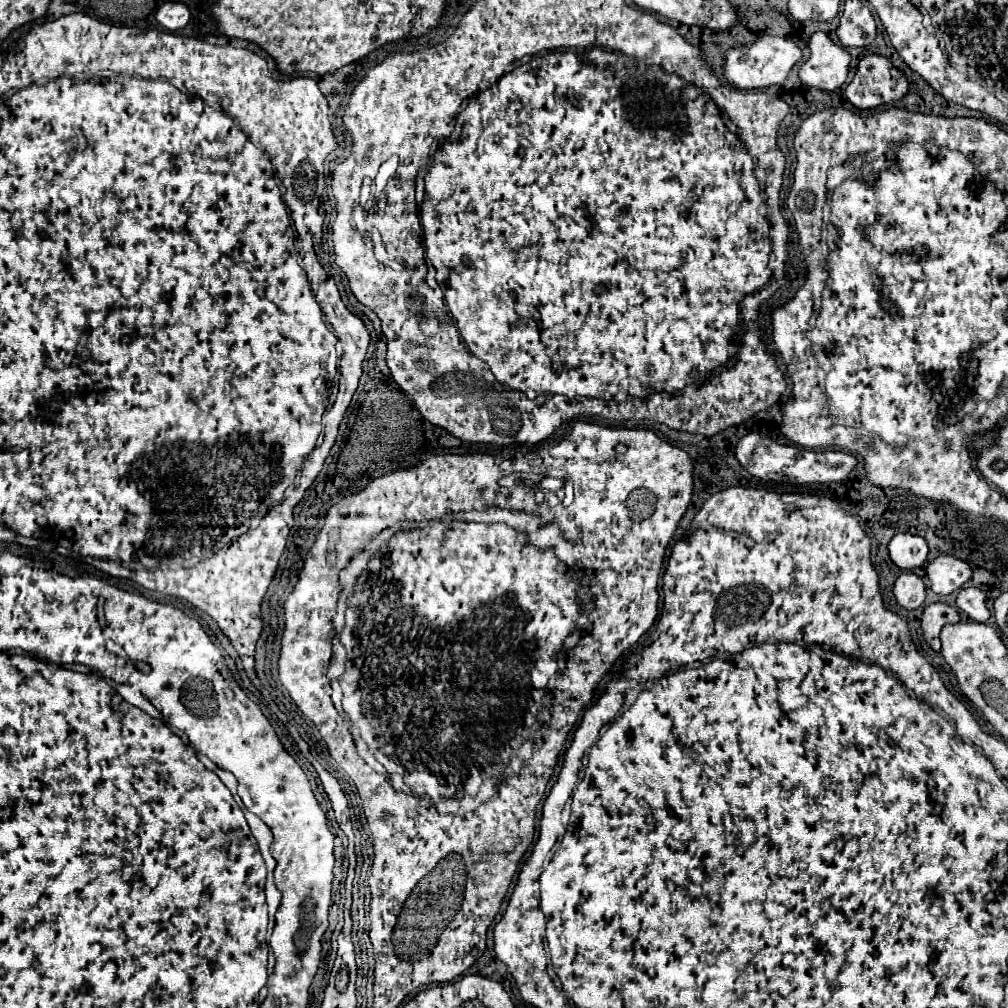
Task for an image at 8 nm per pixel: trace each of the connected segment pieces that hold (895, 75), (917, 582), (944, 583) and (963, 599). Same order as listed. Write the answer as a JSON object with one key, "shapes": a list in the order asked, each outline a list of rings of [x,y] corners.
{"shapes":[[[[880,54],[864,56],[856,68],[852,84],[846,88],[848,100],[860,108],[876,108],[900,100],[908,92],[908,82],[892,62]]],[[[904,572],[896,578],[894,582],[894,598],[896,602],[902,606],[902,608],[920,608],[924,598],[926,598],[926,588],[924,588],[924,582],[920,576],[912,574],[912,572]]],[[[938,556],[926,566],[926,574],[930,580],[930,588],[936,594],[952,594],[954,590],[962,588],[970,576],[972,570],[966,562],[954,558],[954,556]]],[[[962,588],[956,598],[956,608],[964,612],[970,620],[986,622],[990,618],[990,612],[986,608],[986,594],[978,588]]]]}

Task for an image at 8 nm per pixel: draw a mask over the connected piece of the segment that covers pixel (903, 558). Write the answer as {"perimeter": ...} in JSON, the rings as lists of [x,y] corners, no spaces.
{"perimeter":[[[896,534],[888,544],[888,554],[898,568],[912,570],[912,568],[920,568],[926,562],[928,546],[922,536]]]}

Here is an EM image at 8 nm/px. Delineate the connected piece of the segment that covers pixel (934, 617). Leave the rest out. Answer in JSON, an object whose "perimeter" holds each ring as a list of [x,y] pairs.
{"perimeter":[[[930,604],[922,612],[922,632],[924,640],[930,644],[932,650],[940,650],[940,630],[946,624],[960,622],[960,614],[956,608],[948,604]]]}

